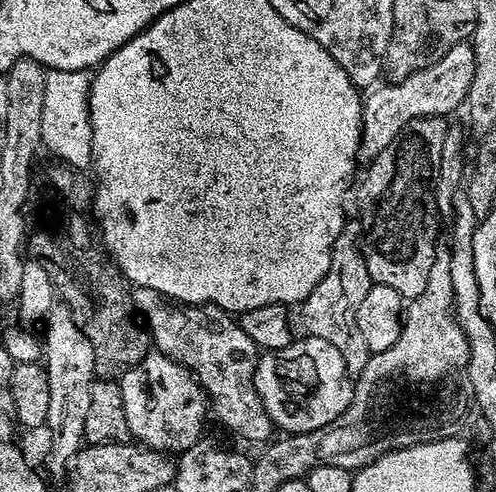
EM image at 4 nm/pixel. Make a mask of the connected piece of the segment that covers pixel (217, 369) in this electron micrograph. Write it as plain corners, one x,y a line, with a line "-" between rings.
135,288
132,294
137,316
144,322
153,348
168,355
168,359
180,363
189,373
193,373
194,378
202,384
202,390
206,392
207,398
212,402
212,413
213,416
214,413
218,416
219,423
242,441
269,442
275,436
276,426
254,392
254,368
258,365
260,350
256,343
252,343
252,339
248,339
248,335
244,335
241,324
225,311
214,315
218,317
210,317
209,308
175,303
169,297
161,297
151,289

